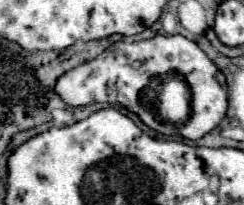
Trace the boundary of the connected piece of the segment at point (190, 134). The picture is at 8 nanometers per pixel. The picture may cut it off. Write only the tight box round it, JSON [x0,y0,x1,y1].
[56,34,228,140]

